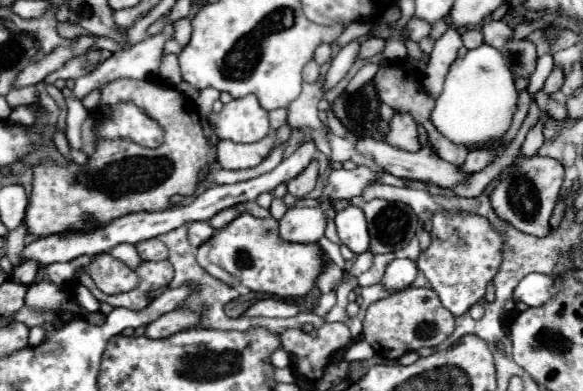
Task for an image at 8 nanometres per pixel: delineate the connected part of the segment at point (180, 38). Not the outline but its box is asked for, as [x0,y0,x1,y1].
[175,17,192,47]

